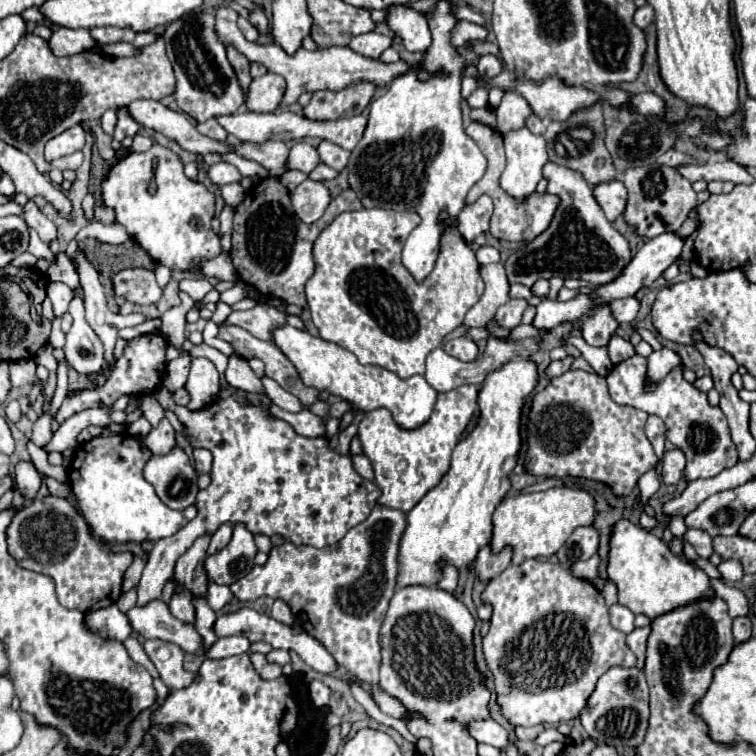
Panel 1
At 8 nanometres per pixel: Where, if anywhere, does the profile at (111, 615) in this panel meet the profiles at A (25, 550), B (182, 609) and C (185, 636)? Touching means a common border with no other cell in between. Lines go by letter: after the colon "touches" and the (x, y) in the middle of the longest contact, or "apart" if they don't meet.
A: touches (100, 608)
B: apart
C: touches (128, 623)

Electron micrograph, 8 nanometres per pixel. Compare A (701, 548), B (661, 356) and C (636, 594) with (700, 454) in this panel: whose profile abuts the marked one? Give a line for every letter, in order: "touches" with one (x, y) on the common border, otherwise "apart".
A: apart
B: touches (658, 379)
C: apart

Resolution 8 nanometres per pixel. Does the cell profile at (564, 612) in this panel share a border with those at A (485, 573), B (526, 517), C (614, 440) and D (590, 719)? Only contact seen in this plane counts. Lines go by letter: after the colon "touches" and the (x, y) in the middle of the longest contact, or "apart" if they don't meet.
A: touches (498, 574)
B: touches (529, 558)
C: apart
D: touches (599, 679)

